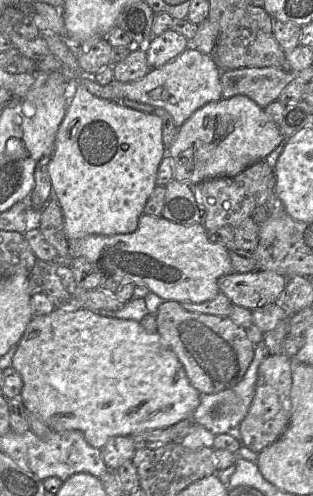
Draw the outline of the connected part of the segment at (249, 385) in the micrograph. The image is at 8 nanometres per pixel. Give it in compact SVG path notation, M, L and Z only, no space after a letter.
M263 340L255 344L253 360L242 380L233 389L227 389L214 394L200 394L200 404L193 414L194 423L204 426L215 436L219 434L229 434L233 436L240 445L237 455L251 462L257 461L258 453L251 451L244 444L240 433L240 424L246 417L254 398L259 365L268 354L267 347Z

